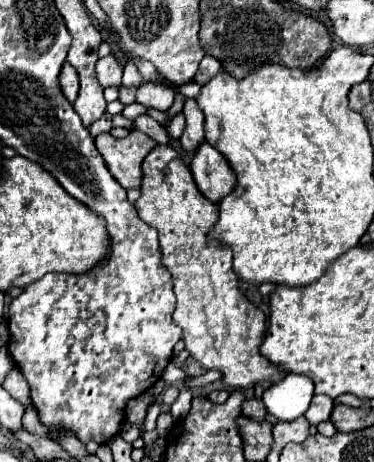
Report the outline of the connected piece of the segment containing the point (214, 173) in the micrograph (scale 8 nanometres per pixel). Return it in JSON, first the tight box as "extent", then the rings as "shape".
{"extent":[190,142,234,202],"shape":[[[202,142],[196,148],[194,158],[190,162],[190,170],[194,174],[198,190],[212,202],[218,202],[220,198],[224,198],[228,190],[232,190],[234,186],[232,182],[234,174],[228,162],[208,142]]]}

